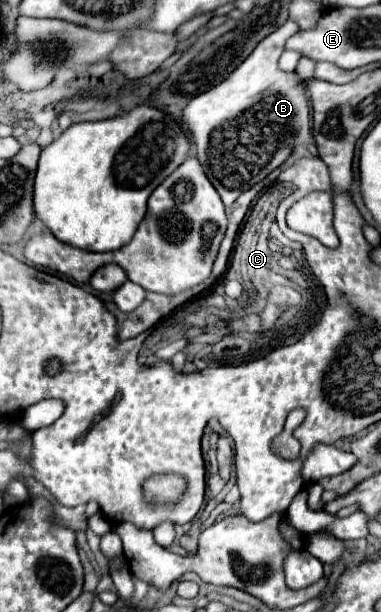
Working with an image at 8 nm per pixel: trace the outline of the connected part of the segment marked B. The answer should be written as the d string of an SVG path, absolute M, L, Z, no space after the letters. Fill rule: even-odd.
M289 19L267 35L223 83L197 95L183 109L183 125L193 137L197 159L205 167L207 179L221 195L225 207L277 169L297 143L307 143L309 151L315 149L309 133L309 105L303 79L299 79L297 73L283 73L277 67L285 41L295 31L299 31L299 27ZM219 127L221 139L217 137ZM211 133L213 153L209 153Z

